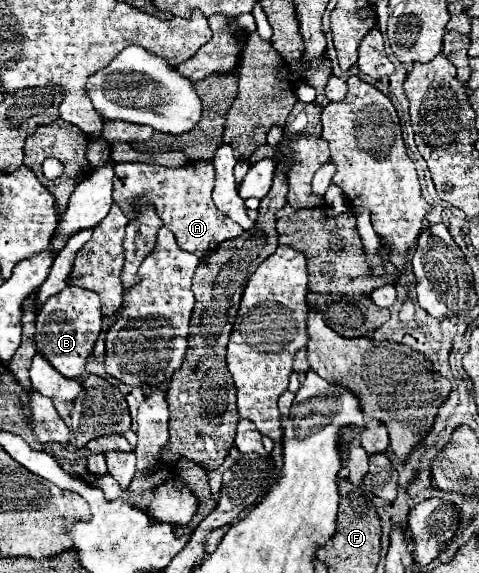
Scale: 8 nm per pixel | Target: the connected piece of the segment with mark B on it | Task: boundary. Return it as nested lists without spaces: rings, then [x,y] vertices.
[[[66,285],[54,297],[62,297],[62,311],[44,311],[44,307],[54,305],[42,305],[42,313],[38,315],[38,325],[42,327],[42,333],[36,333],[34,337],[36,351],[64,377],[80,379],[86,371],[86,361],[94,351],[94,343],[102,331],[100,297],[98,293],[92,293],[78,285]]]

